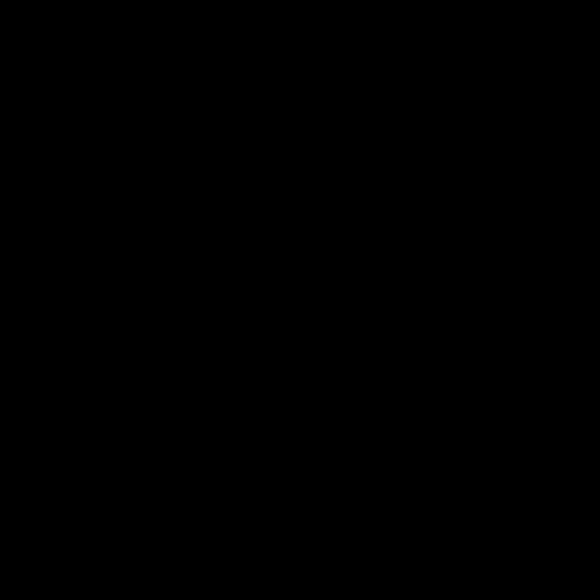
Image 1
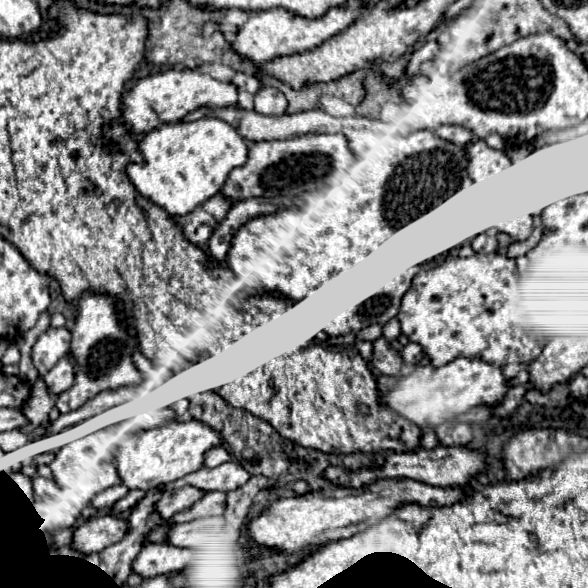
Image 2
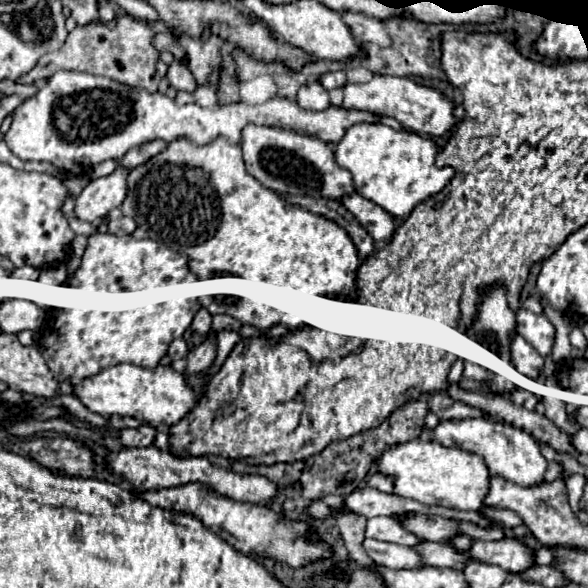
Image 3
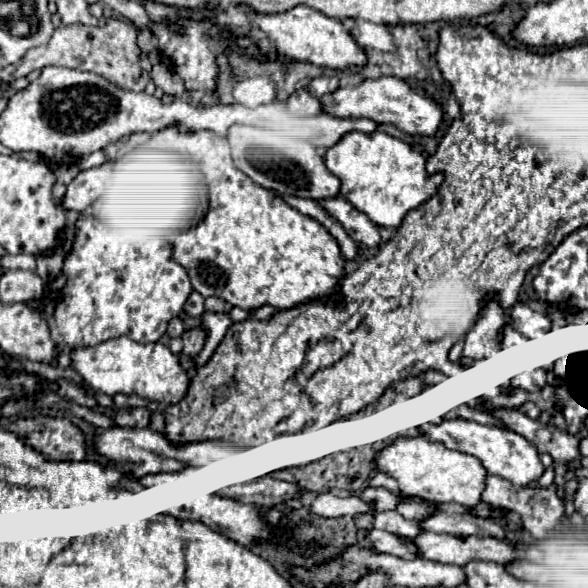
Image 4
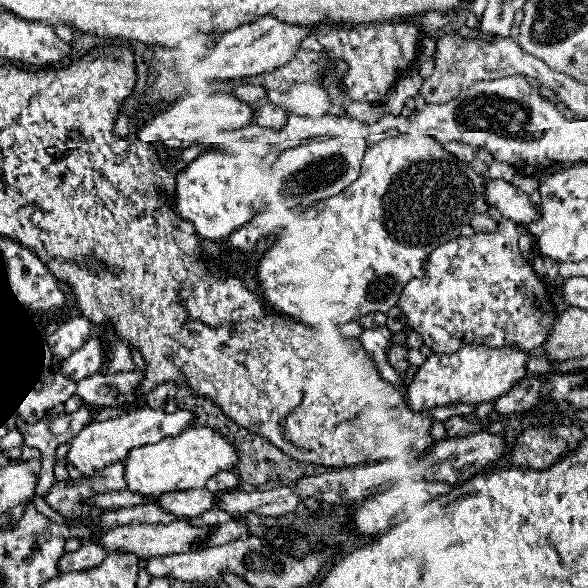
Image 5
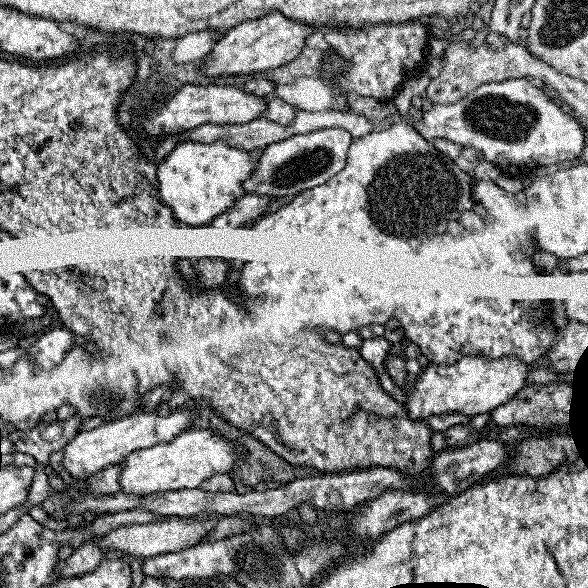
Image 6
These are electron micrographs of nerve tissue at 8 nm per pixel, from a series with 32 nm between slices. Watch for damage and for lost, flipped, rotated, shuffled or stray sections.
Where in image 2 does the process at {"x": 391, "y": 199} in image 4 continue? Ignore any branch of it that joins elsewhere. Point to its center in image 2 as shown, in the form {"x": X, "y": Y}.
{"x": 184, "y": 167}

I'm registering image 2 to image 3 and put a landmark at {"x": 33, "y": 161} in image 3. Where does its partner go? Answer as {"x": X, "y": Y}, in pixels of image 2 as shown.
{"x": 565, "y": 129}

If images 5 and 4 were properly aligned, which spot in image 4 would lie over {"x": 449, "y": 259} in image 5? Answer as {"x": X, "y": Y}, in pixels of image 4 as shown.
{"x": 141, "y": 247}

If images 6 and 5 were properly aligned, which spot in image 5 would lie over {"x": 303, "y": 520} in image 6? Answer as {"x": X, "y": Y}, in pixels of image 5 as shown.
{"x": 310, "y": 517}

